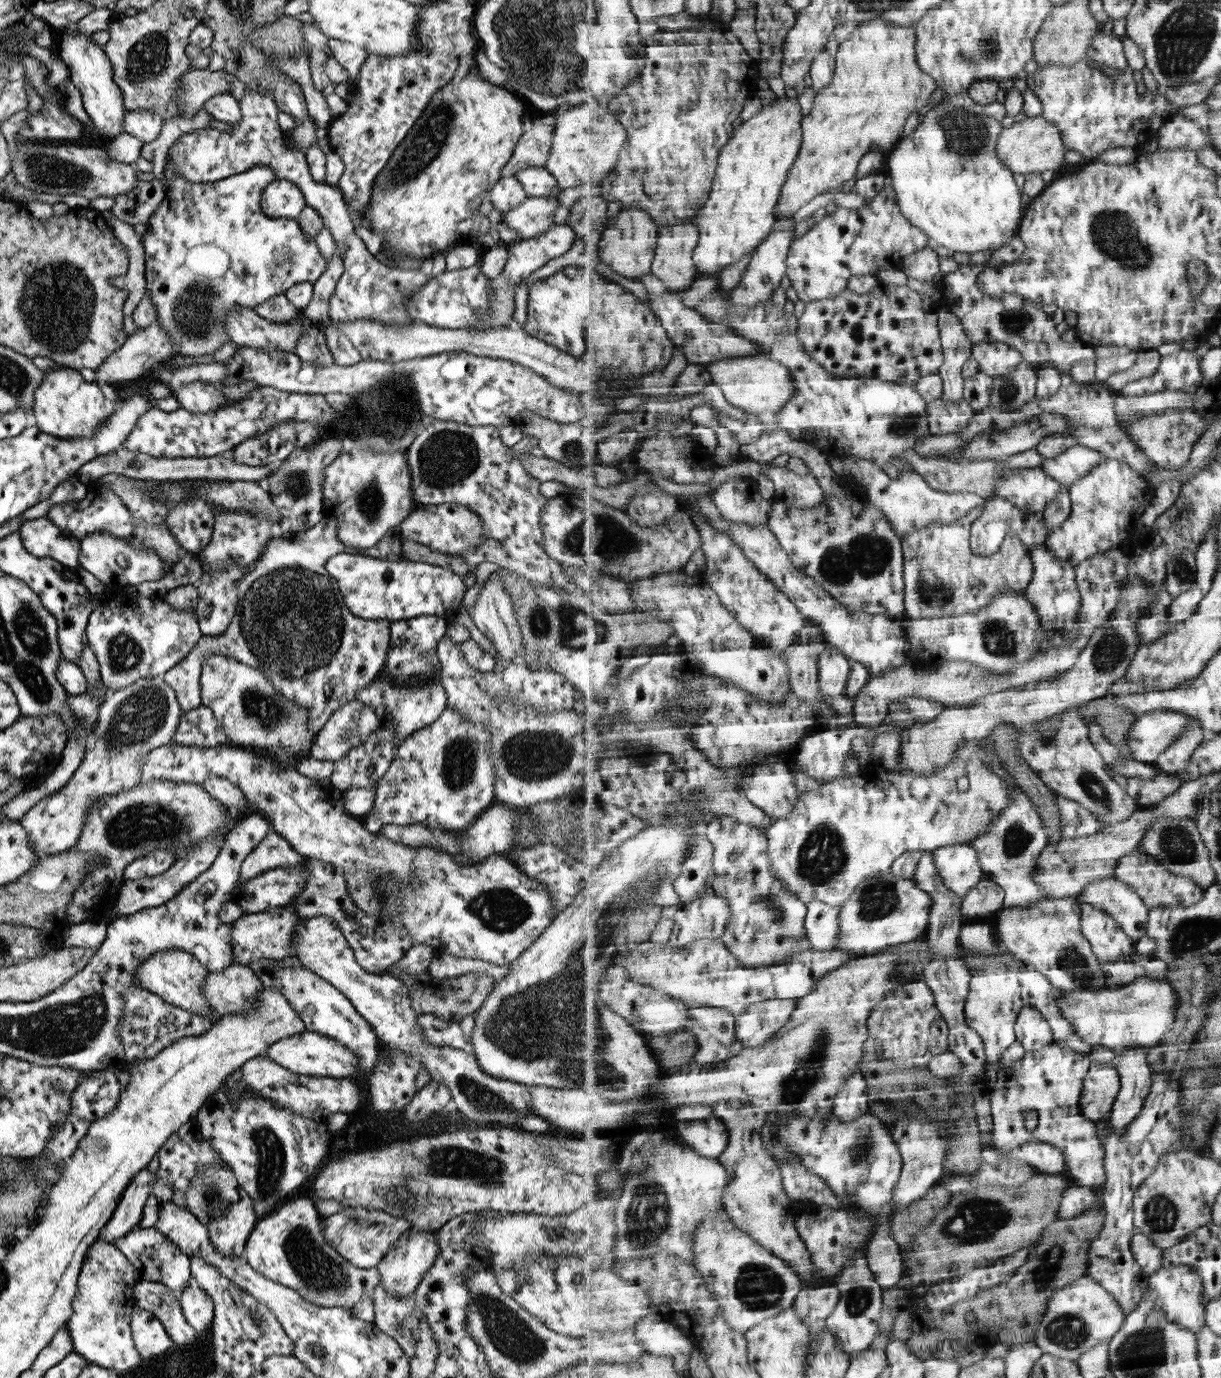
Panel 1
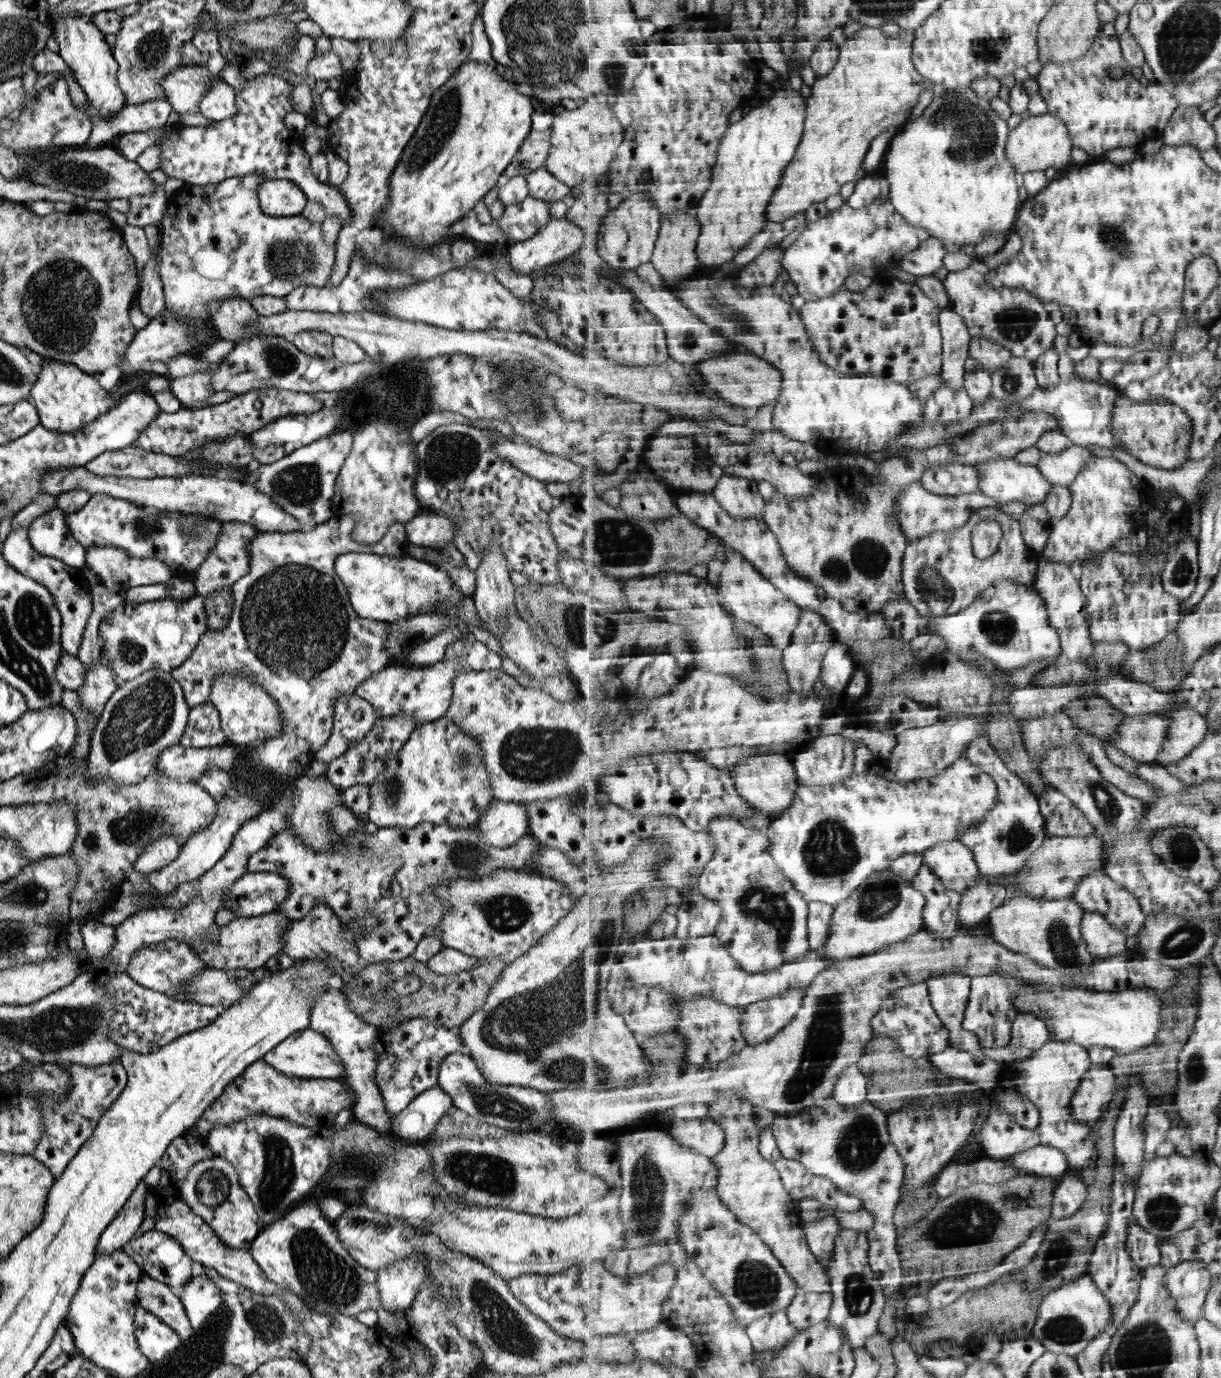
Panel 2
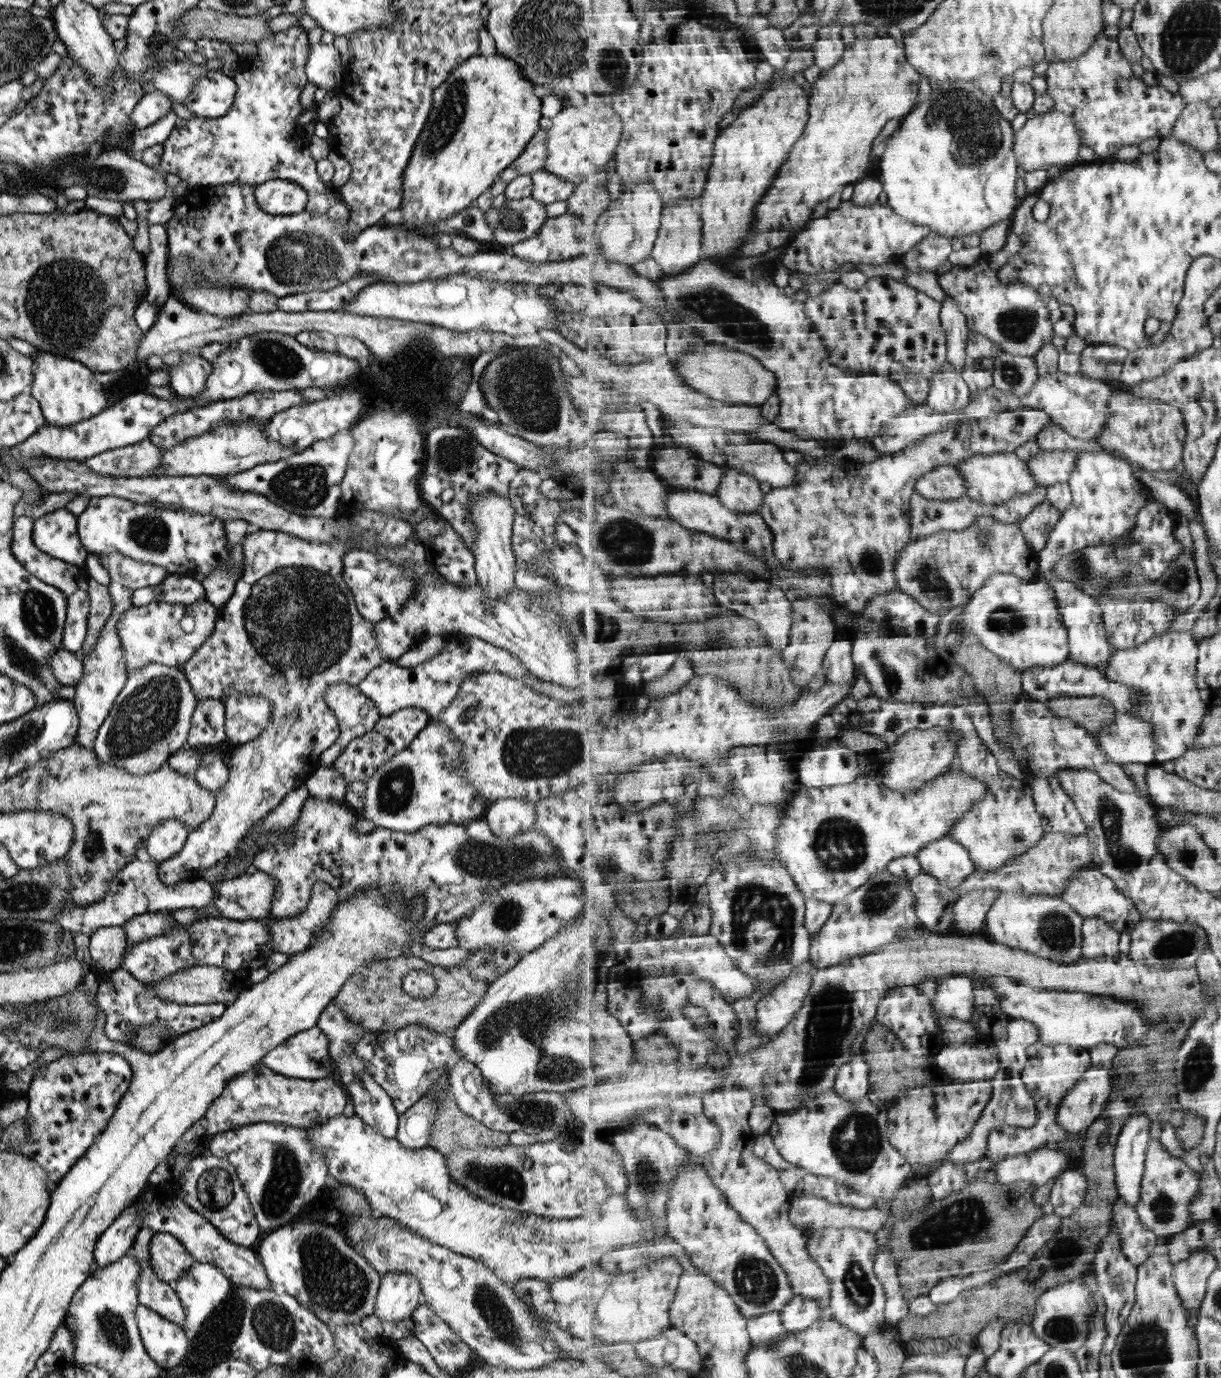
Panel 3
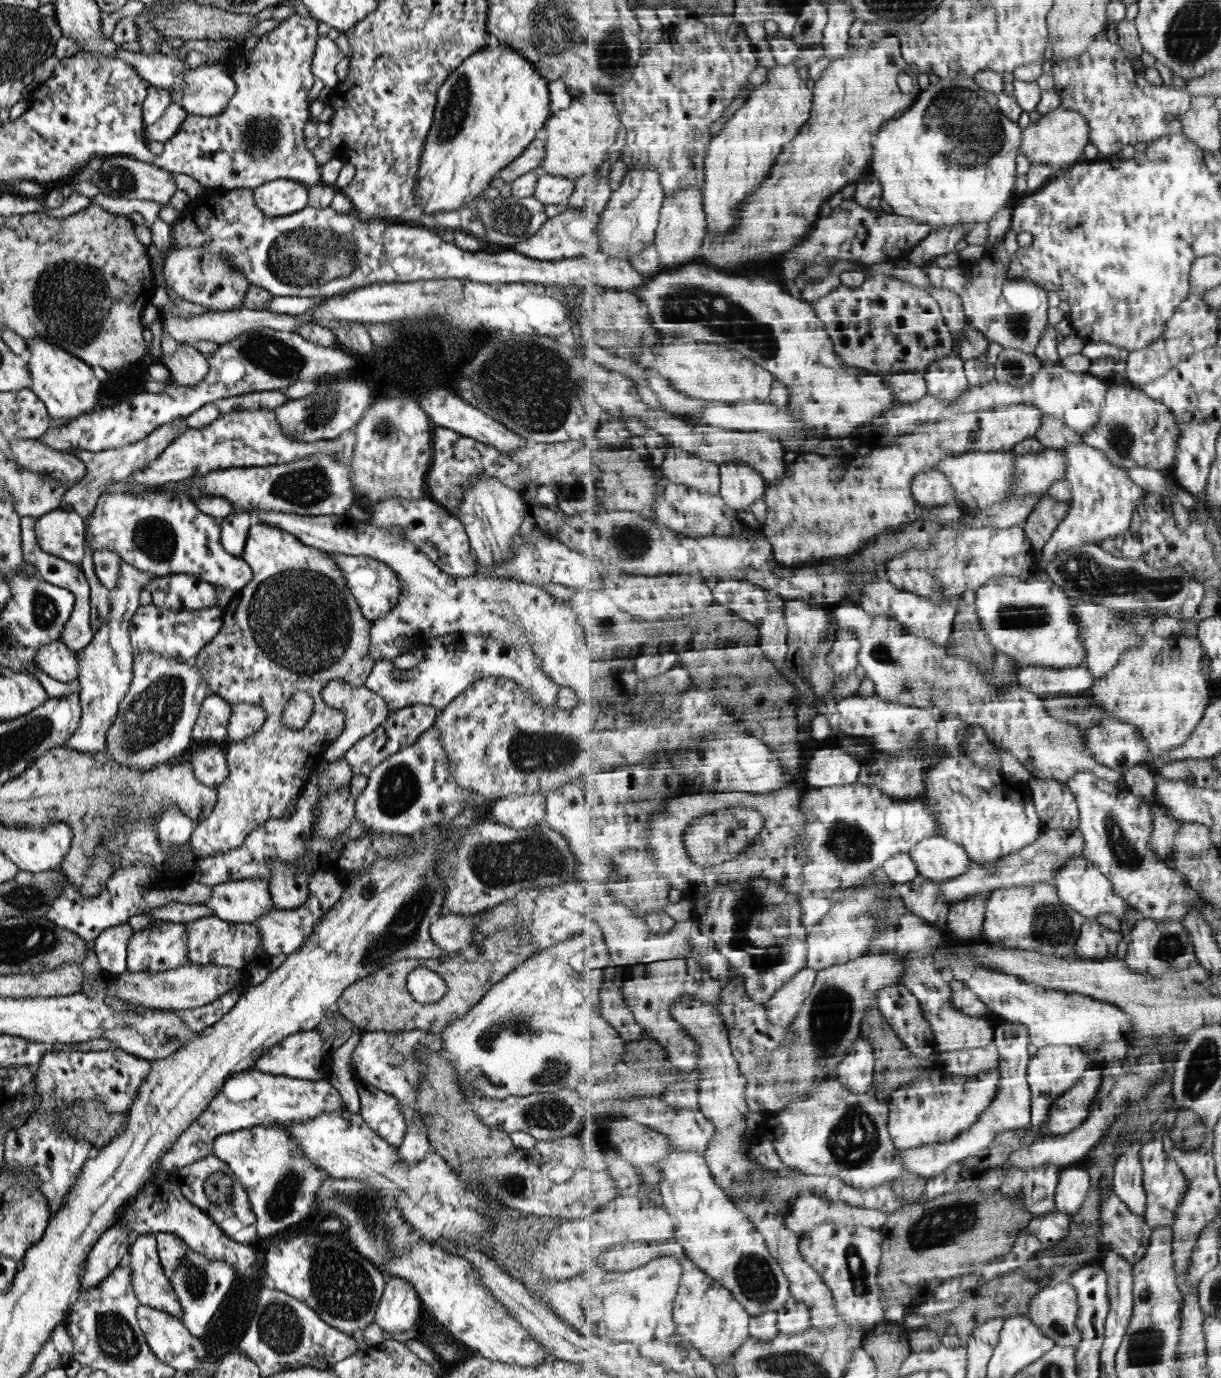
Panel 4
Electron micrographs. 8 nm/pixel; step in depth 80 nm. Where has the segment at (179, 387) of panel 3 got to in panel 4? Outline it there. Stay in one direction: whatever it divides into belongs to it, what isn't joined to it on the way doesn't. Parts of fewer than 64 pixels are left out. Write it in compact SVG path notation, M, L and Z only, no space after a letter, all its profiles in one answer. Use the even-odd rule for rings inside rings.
M183 342L176 345L171 355L167 357L161 355L159 363L167 369L173 383L181 386L201 383L208 370L205 356L199 353L193 345Z

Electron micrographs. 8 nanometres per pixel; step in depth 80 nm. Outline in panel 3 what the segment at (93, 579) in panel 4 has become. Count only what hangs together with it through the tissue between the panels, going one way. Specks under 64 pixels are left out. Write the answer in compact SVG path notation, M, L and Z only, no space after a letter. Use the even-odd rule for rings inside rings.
M88 576L88 599L90 605L86 620L85 642L77 653L79 656L90 654L93 651L100 629L112 615L114 607L107 587L95 582L90 576Z

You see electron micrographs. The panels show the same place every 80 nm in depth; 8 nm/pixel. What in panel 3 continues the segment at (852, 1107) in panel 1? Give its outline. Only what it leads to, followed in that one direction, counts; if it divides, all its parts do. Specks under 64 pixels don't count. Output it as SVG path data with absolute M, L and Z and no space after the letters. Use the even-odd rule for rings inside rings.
M857 1056L857 1060L845 1064L841 1068L841 1076L837 1076L837 1092L841 1098L857 1100L869 1094L869 1066L863 1056Z

